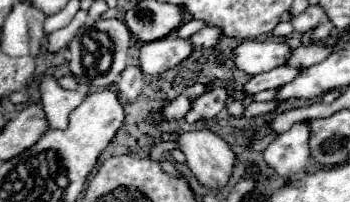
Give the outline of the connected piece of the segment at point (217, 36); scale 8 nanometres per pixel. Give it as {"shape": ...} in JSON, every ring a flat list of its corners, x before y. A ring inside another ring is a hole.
{"shape":[[205,26,201,32,191,36,191,42,195,48,215,48,219,40,223,38,223,30,215,26]]}

